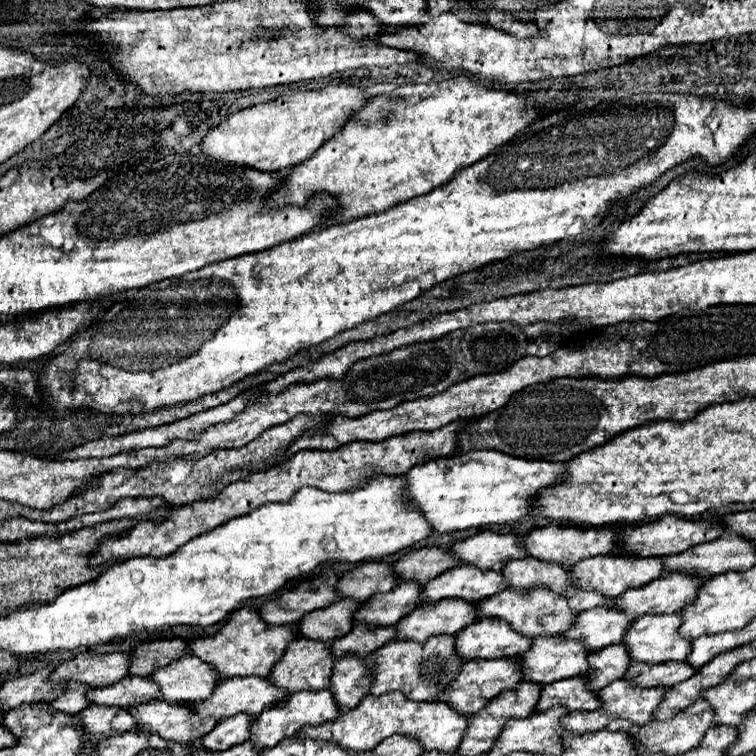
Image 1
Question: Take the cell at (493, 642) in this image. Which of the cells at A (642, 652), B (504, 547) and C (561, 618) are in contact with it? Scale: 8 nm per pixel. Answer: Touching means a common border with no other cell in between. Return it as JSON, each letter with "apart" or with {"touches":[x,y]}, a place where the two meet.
{"A":"apart","B":"apart","C":{"touches":[508,625]}}

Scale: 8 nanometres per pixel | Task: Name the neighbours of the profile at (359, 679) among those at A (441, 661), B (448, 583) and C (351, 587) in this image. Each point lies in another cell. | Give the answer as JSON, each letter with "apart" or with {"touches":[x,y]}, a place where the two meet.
{"A":{"touches":[370,674]},"B":"apart","C":"apart"}

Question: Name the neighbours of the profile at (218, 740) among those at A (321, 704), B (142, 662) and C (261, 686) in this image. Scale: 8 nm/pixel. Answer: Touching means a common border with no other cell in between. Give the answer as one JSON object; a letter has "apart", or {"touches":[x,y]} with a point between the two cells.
{"A":{"touches":[250,728]},"B":"apart","C":{"touches":[235,715]}}

